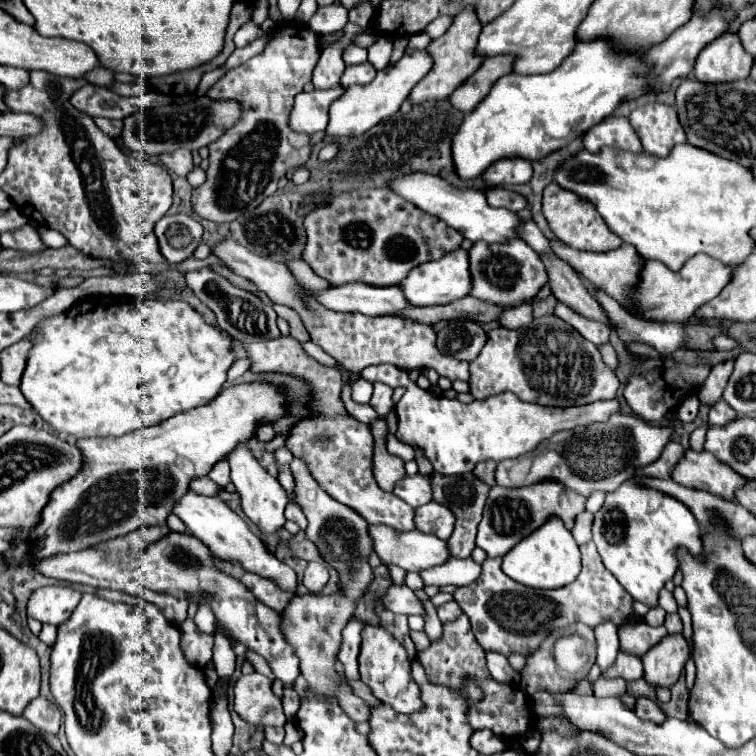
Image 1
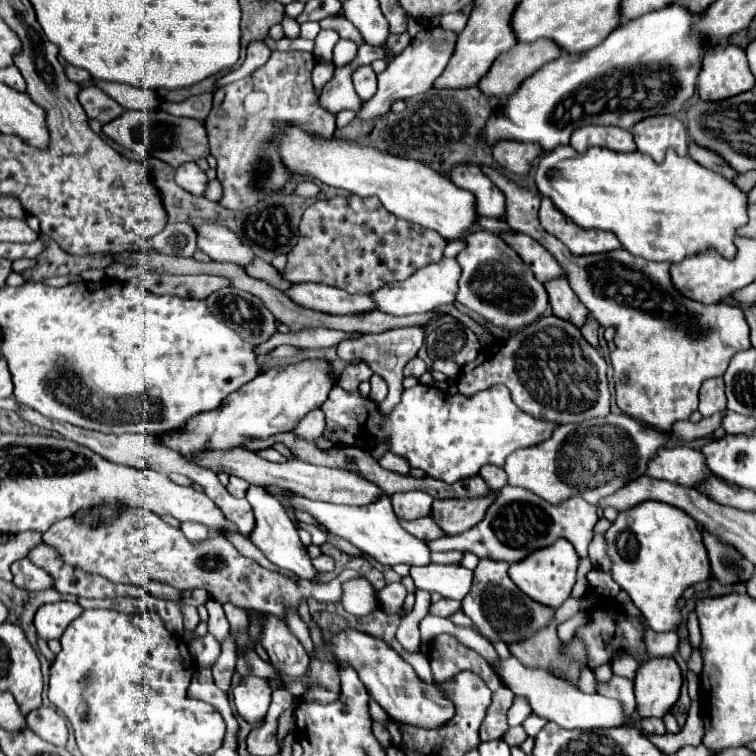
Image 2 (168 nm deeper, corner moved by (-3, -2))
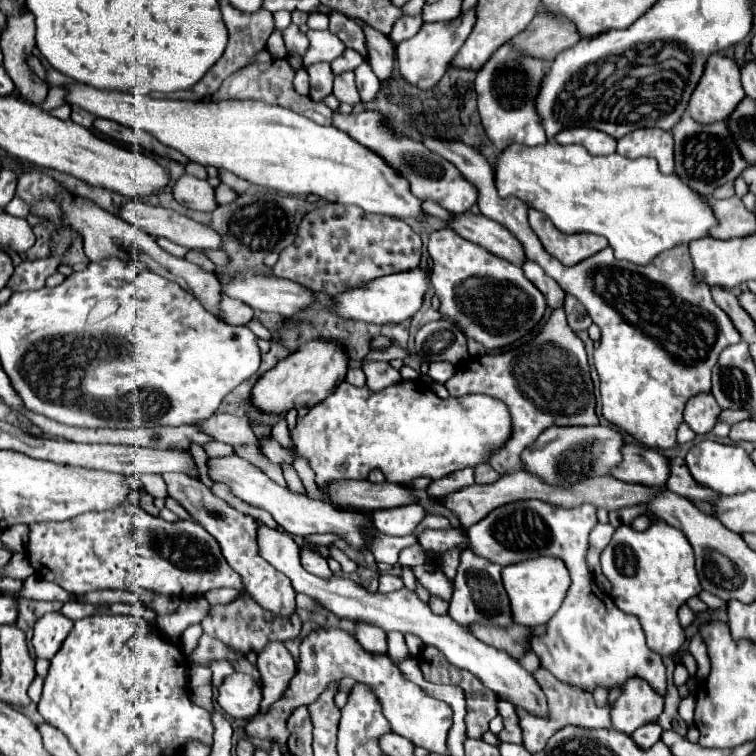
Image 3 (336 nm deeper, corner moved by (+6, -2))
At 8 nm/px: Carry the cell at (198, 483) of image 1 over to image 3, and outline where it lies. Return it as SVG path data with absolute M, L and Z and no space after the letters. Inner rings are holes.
M136 474L134 480L140 482L154 498L166 498L166 484L160 474Z

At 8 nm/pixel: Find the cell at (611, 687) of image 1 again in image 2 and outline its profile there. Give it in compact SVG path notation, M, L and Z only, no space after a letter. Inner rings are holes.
M589 668L581 670L581 678L577 682L577 688L583 692L597 692L597 680Z

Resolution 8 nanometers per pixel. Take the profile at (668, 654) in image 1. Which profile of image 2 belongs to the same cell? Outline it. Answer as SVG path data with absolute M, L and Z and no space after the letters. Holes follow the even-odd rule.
M651 658L643 662L635 676L635 698L639 714L643 718L661 718L677 702L681 684L681 668L673 658Z

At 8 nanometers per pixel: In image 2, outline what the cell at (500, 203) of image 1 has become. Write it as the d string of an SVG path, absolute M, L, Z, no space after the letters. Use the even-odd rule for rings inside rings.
M457 166L449 174L451 182L477 196L477 210L481 216L505 216L505 194L481 172L479 166Z

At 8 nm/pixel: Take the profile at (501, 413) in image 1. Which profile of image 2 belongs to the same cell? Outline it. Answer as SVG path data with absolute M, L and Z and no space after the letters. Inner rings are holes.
M417 384L403 392L393 412L381 418L378 405L335 386L321 406L327 420L325 438L341 446L373 450L381 440L389 440L391 452L409 460L411 468L425 470L431 478L453 484L475 476L481 466L503 466L505 458L517 448L531 448L551 438L557 422L533 418L515 406L505 386L491 386L471 398L451 396L435 386Z

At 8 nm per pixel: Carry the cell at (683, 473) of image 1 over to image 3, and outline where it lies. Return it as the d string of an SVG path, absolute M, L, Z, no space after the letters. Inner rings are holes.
M624 444L622 462L610 468L610 476L628 484L664 486L666 458L650 448L640 448L638 444Z

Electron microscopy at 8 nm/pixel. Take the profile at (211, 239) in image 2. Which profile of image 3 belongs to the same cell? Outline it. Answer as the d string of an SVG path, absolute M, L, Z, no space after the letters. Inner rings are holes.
M128 200L124 206L118 208L116 216L122 218L124 222L130 222L138 230L142 230L154 238L170 238L172 242L186 246L190 250L204 250L204 248L218 248L220 246L220 238L218 238L218 234L214 234L214 230L210 230L208 226L204 226L200 222L190 220L188 216L184 216L176 210L168 210L162 206L150 206L140 200Z

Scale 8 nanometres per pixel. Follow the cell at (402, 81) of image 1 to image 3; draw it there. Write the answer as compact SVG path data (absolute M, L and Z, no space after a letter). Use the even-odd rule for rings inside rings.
M476 6L448 22L426 22L414 38L402 40L398 44L396 58L398 58L398 70L400 70L402 78L406 78L410 84L414 84L422 90L434 88L440 82L440 78L446 74L446 70L450 68L456 52L462 48L462 44L470 36L474 24L476 24Z

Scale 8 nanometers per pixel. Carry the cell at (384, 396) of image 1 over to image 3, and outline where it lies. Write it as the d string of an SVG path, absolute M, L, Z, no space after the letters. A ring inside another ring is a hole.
M366 362L362 366L364 374L366 374L366 384L372 388L372 390L380 390L380 388L386 388L394 382L400 382L400 372L394 370L388 362Z

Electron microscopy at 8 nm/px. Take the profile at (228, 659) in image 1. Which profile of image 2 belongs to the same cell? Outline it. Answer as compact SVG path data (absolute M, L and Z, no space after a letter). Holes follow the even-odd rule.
M209 600L207 604L207 610L209 610L209 632L219 640L219 642L225 642L227 636L229 636L229 622L223 614L223 608L219 602L215 600Z

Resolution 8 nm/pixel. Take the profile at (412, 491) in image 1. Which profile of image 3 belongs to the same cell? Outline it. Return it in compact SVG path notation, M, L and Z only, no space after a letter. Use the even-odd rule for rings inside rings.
M400 506L398 510L374 510L372 522L384 534L406 536L414 532L424 514L422 506Z

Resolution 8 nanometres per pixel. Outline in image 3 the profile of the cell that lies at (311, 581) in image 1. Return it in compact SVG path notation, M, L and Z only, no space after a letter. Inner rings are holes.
M304 546L304 548L300 550L300 560L302 560L302 566L304 566L308 572L312 572L314 576L320 576L320 578L326 578L326 580L334 576L332 570L328 568L326 558L322 558L318 552L310 550L308 546Z

